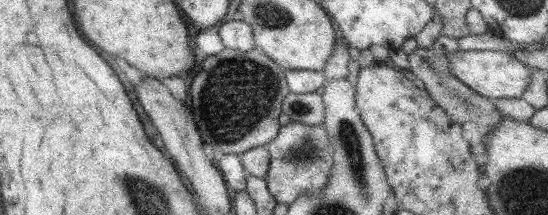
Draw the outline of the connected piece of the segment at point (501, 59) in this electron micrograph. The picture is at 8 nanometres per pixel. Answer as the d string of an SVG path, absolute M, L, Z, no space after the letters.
M460 50L447 54L449 75L458 78L473 92L489 99L495 98L519 98L525 87L529 84L532 69L525 65L522 56L507 54L499 50Z

